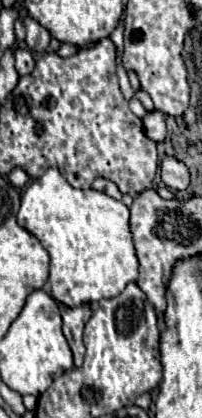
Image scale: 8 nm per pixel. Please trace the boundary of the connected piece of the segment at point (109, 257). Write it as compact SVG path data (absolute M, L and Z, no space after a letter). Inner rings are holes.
M55 167L47 169L27 187L25 199L21 197L17 223L33 233L49 251L51 295L67 307L117 297L127 283L139 277L127 205L95 189L71 187Z

